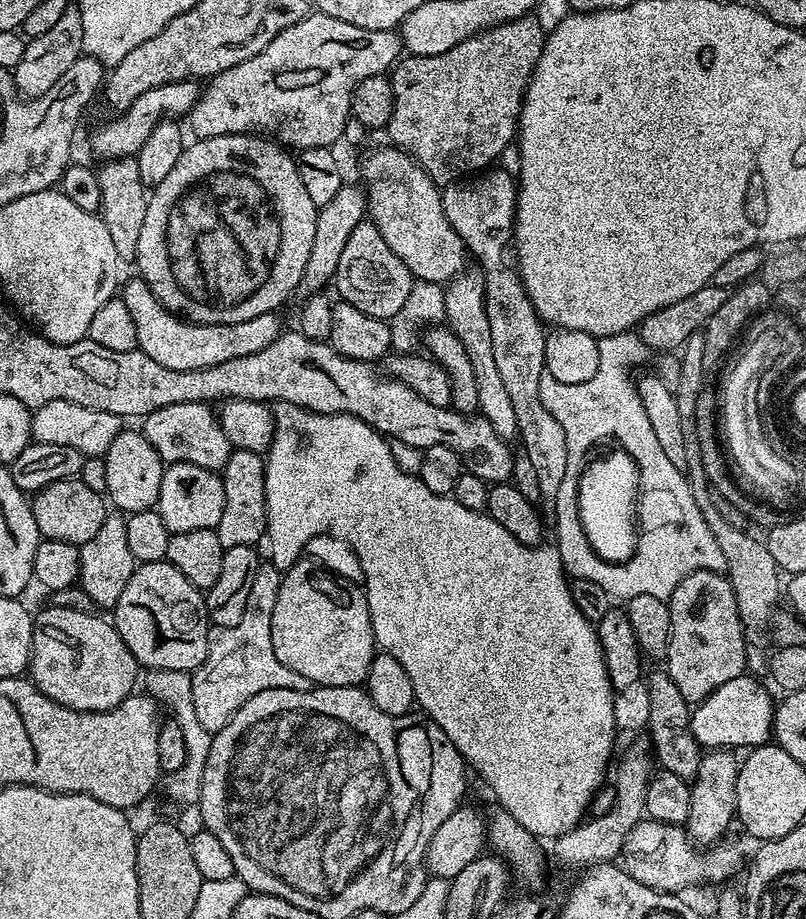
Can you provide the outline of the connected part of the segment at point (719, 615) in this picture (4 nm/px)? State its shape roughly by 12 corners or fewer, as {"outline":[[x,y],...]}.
{"outline":[[686,574],[668,597],[666,673],[690,706],[745,675],[727,575]]}

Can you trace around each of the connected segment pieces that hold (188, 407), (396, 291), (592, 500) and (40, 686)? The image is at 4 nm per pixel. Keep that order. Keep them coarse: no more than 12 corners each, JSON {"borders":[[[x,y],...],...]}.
{"borders":[[[207,403],[143,417],[165,465],[223,469],[234,449]],[[375,224],[350,230],[334,277],[343,303],[391,321],[414,277]],[[634,452],[578,470],[574,510],[592,556],[636,560],[648,490]],[[44,606],[30,679],[79,712],[133,695],[115,623]]]}

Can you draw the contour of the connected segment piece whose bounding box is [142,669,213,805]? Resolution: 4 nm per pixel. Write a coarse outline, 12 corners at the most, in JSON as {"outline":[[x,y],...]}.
{"outline":[[149,669],[147,695],[170,706],[186,743],[186,762],[162,788],[195,805],[213,733],[198,719],[192,675]]}

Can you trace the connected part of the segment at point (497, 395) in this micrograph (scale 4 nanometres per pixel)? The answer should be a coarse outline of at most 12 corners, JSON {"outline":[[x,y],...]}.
{"outline":[[484,281],[444,289],[444,320],[474,368],[479,415],[517,439],[514,405],[491,353]]}

